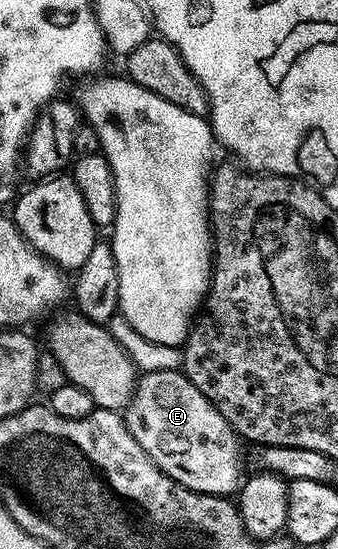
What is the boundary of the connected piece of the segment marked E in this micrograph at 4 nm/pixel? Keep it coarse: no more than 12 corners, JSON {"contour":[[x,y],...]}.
{"contour":[[176,369],[123,410],[151,463],[196,493],[238,492],[242,442]]}

